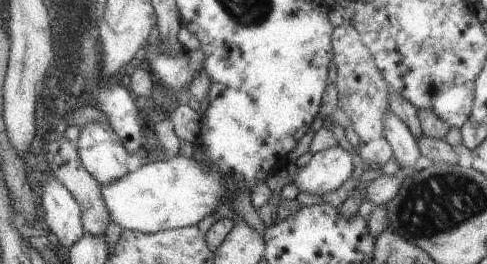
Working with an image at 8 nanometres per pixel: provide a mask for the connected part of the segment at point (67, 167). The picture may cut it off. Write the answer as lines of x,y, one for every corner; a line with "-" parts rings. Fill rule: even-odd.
68,138
54,139
46,145
46,153
48,153
48,161
50,161
51,175
54,173
54,177
61,181
71,191
74,199
78,201
81,207
82,223
85,233
92,233
92,235
102,235
108,224
111,221
110,211
106,209
104,205
104,199
102,199
101,185
86,171
82,159
80,159
80,153
78,153
78,147

